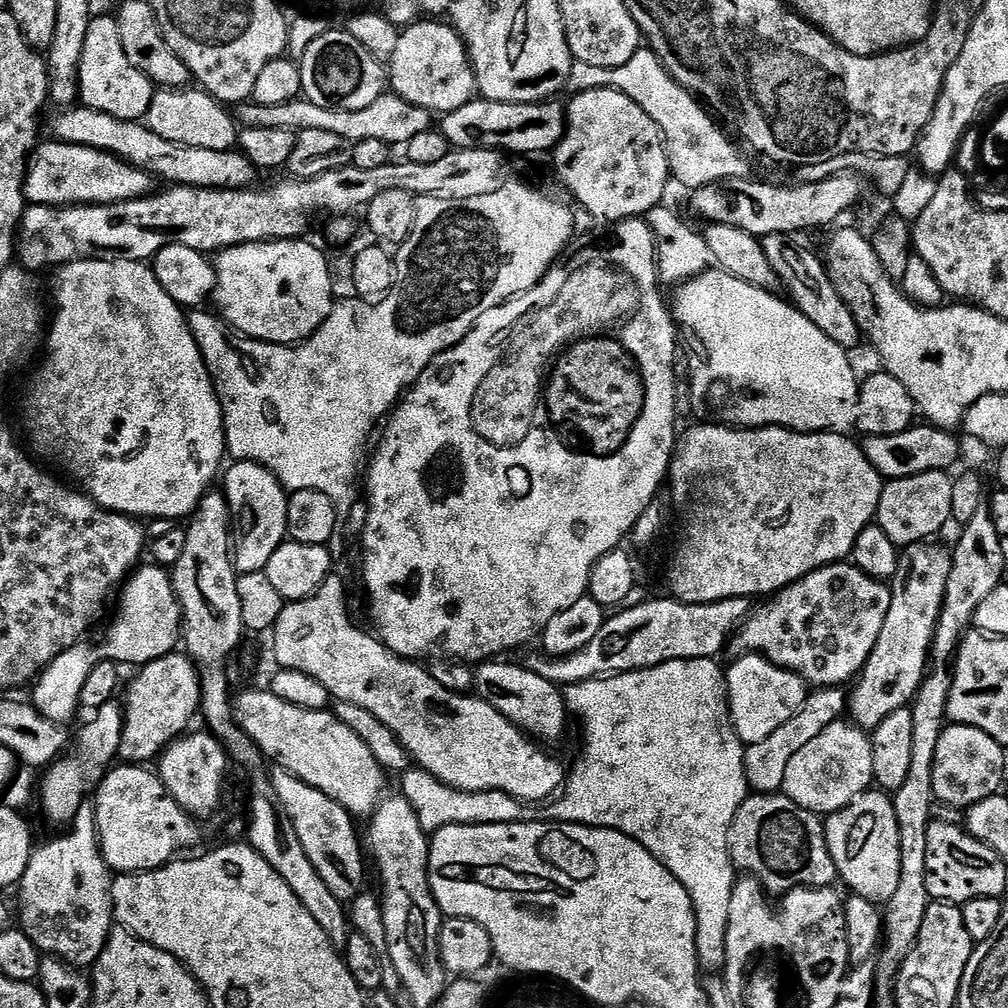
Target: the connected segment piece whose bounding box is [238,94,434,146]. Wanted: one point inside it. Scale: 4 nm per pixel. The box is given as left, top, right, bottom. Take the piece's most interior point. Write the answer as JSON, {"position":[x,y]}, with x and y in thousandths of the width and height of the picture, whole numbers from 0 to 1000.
{"position":[388,118]}

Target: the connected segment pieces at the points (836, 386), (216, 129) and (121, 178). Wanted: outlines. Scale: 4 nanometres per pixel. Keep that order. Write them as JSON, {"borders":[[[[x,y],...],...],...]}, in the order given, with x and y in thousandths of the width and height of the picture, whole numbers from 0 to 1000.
{"borders":[[[[703,268],[694,274],[681,278],[670,287],[671,295],[666,295],[665,309],[667,316],[673,322],[673,337],[677,342],[677,353],[683,356],[682,376],[687,382],[688,394],[702,393],[710,384],[719,385],[722,388],[722,397],[726,400],[726,413],[731,422],[736,425],[760,425],[773,423],[785,425],[788,429],[824,429],[826,427],[841,427],[849,419],[849,400],[853,394],[853,381],[845,361],[841,358],[842,350],[831,339],[825,338],[804,317],[787,304],[781,297],[773,298],[763,287],[753,286],[744,280],[736,280],[728,276],[723,270]]],[[[165,87],[152,90],[151,100],[148,102],[145,114],[147,127],[153,129],[153,133],[157,133],[157,137],[165,137],[165,141],[177,141],[181,145],[192,145],[200,149],[216,149],[217,151],[233,148],[236,143],[236,123],[231,112],[229,115],[226,112],[229,110],[223,104],[201,89],[187,90],[183,87]]],[[[41,142],[26,163],[23,185],[28,202],[112,202],[145,194],[152,189],[152,176],[107,151],[76,143],[47,142]]]]}

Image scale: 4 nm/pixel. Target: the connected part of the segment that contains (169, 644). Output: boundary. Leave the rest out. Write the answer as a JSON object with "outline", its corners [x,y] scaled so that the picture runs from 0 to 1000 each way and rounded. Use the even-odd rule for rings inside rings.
{"outline":[[[163,562],[150,563],[136,563],[130,568],[132,571],[126,572],[127,580],[119,587],[119,604],[116,605],[115,612],[112,613],[100,639],[80,637],[66,643],[62,649],[55,651],[42,664],[40,670],[35,672],[36,684],[30,690],[31,697],[55,718],[66,719],[67,713],[77,706],[81,680],[85,677],[89,665],[93,665],[93,661],[97,661],[102,655],[127,651],[129,658],[142,661],[167,650],[180,638],[179,599],[175,595],[168,564]]]}

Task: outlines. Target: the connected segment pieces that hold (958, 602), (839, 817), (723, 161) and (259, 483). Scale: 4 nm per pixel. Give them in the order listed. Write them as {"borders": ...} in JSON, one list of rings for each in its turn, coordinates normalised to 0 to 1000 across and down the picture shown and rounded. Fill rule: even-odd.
{"borders":[[[[973,502],[962,514],[960,520],[955,521],[952,537],[948,544],[943,545],[944,561],[942,562],[942,573],[938,573],[938,589],[935,597],[933,612],[929,618],[929,628],[925,633],[925,643],[923,651],[926,656],[937,659],[945,654],[949,643],[956,633],[957,627],[961,626],[966,605],[970,605],[970,600],[990,581],[996,574],[996,559],[998,553],[995,550],[992,531],[984,517],[983,507],[979,503]]],[[[873,784],[848,790],[838,802],[820,811],[817,826],[832,872],[841,876],[840,884],[866,895],[880,895],[891,883],[893,870],[891,812],[884,793]]],[[[646,50],[631,52],[629,58],[617,62],[617,65],[590,67],[580,63],[574,71],[586,86],[613,89],[621,93],[625,101],[633,101],[633,105],[637,105],[637,109],[649,117],[659,138],[663,169],[670,182],[672,179],[680,183],[683,188],[689,188],[701,183],[713,183],[715,179],[725,179],[731,174],[734,155],[729,145],[718,136],[717,129],[709,123],[711,120],[707,112],[688,92],[678,87],[669,75],[664,74]]],[[[247,456],[231,457],[222,470],[220,487],[230,512],[228,547],[231,560],[242,560],[242,569],[261,566],[272,546],[285,535],[286,488],[270,468]]]]}

